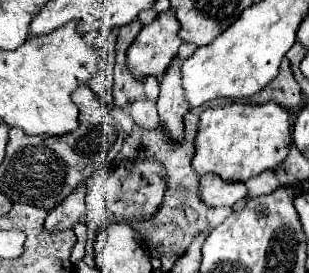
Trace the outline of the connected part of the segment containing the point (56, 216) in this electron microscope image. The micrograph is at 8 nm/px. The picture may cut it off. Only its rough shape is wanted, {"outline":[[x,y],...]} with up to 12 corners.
{"outline":[[85,185],[55,205],[47,231],[71,229],[85,217]]}

